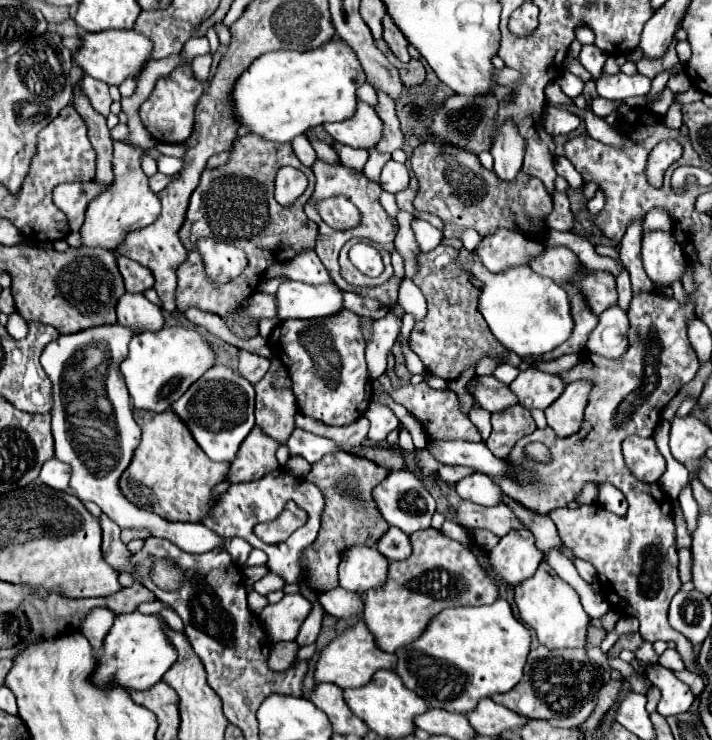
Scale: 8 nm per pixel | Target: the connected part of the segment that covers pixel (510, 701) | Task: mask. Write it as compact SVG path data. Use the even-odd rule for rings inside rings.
M538 646L530 652L530 662L524 668L524 678L506 694L496 694L492 700L528 718L568 718L580 712L604 684L604 670L590 662L584 648L576 650L548 650Z

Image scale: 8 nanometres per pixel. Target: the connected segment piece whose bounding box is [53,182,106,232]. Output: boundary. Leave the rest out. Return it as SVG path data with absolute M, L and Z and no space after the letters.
M96 182L82 184L59 184L53 190L53 202L70 216L70 230L78 232L84 224L86 204L96 198L106 186L96 186Z

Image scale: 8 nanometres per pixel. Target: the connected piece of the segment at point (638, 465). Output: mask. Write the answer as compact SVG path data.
M628 436L622 444L626 466L638 480L658 482L658 478L666 470L666 460L660 454L656 442L652 438Z

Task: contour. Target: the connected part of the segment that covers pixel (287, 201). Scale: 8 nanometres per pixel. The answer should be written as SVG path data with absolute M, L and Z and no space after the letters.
M291 166L280 168L275 183L275 199L284 206L292 206L306 190L308 180L300 170Z

